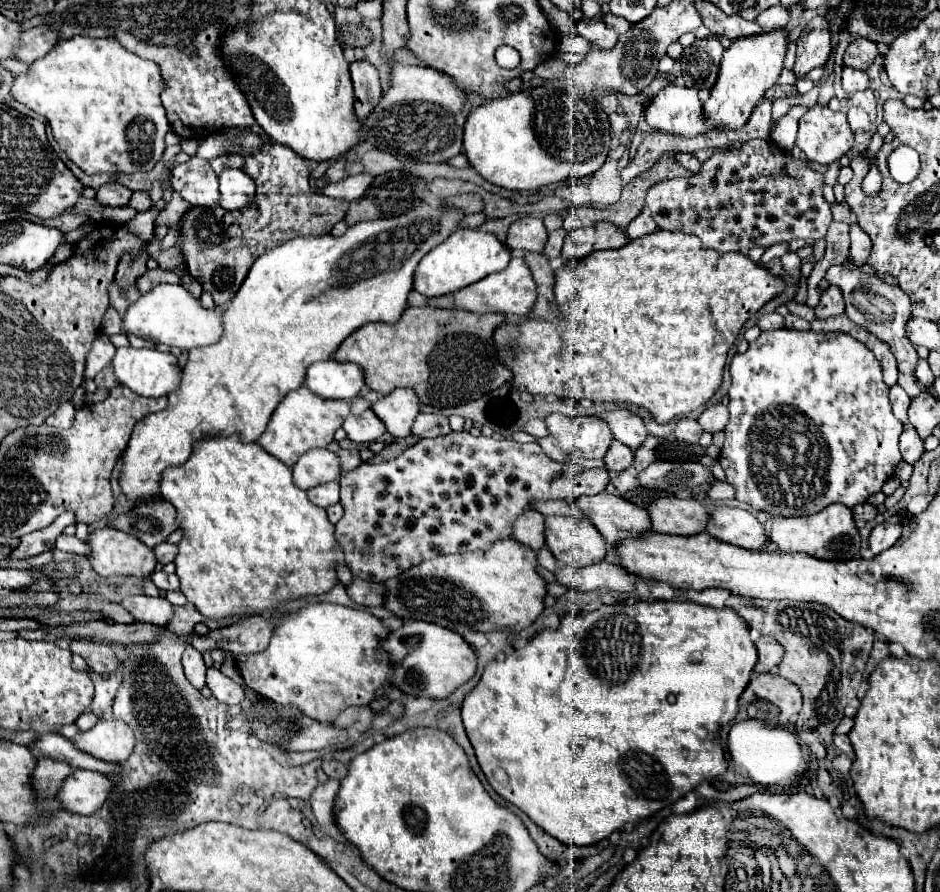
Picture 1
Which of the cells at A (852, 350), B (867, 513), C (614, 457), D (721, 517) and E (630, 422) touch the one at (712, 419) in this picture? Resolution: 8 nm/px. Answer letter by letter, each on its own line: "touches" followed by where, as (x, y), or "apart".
A: touches (728, 417)
B: apart
C: apart
D: apart
E: apart

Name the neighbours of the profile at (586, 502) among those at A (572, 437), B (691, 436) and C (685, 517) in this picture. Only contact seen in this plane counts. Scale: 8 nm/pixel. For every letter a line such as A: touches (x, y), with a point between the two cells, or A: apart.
A: apart
B: apart
C: touches (649, 516)

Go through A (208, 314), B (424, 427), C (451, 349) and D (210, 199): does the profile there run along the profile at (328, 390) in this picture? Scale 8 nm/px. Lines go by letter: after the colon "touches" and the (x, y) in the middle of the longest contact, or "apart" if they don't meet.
A: apart
B: apart
C: touches (354, 363)
D: apart

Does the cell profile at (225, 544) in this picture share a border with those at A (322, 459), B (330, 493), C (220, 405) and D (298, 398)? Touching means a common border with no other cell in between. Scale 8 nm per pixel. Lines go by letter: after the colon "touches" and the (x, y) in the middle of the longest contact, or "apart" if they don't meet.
A: touches (294, 483)
B: touches (312, 501)
C: touches (192, 454)
D: touches (272, 455)

